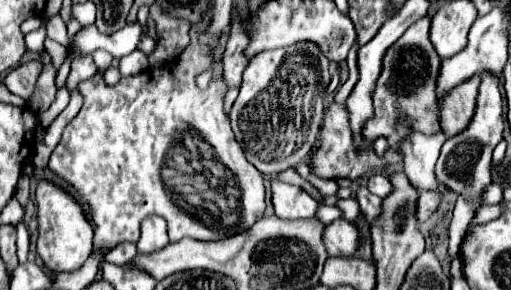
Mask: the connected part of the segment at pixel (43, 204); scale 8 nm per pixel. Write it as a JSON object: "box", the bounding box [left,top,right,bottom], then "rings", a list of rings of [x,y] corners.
{"box":[35,180,93,272],"rings":[[[39,180],[35,190],[37,202],[37,220],[39,220],[39,238],[37,238],[37,254],[43,258],[45,266],[53,272],[73,272],[85,264],[85,258],[91,254],[93,226],[87,220],[83,206],[61,186]]]}

